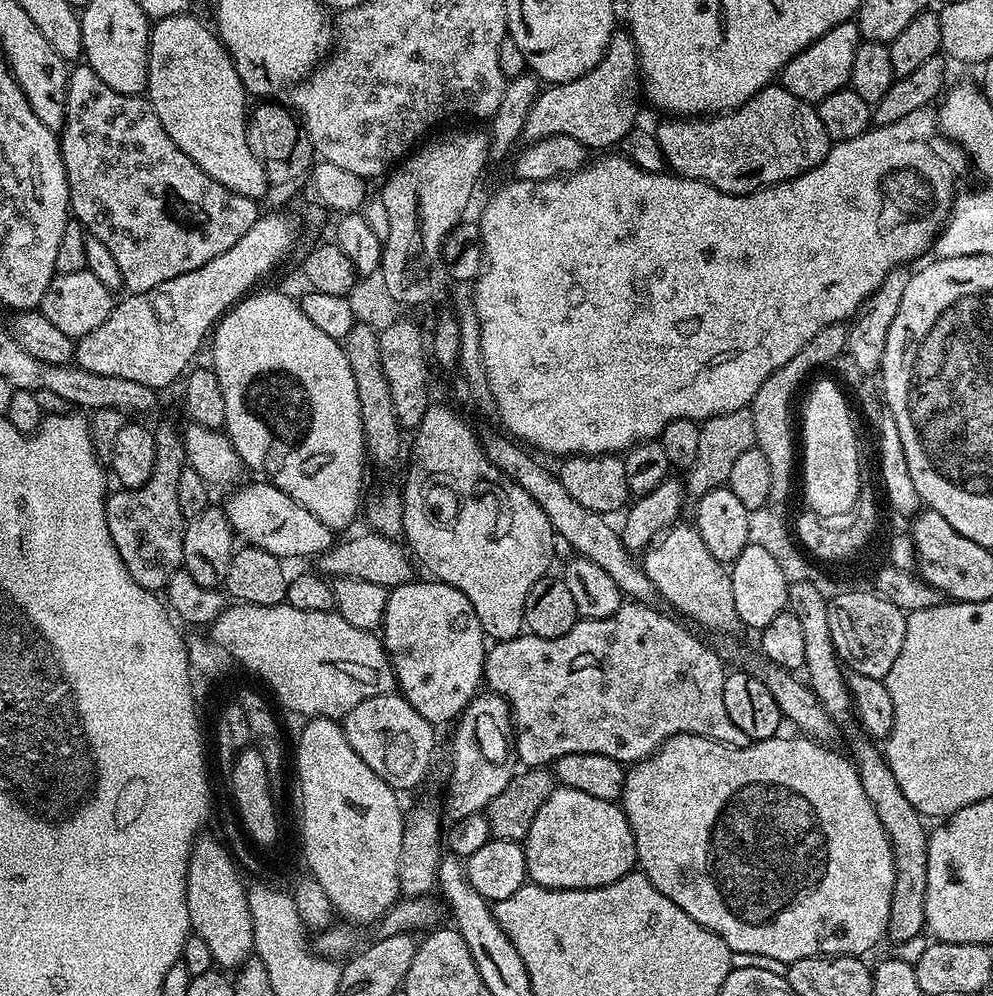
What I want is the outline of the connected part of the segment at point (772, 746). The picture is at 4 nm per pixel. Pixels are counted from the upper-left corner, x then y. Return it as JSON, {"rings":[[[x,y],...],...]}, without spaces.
{"rings":[[[678,734],[665,740],[652,755],[638,760],[624,773],[624,789],[620,791],[619,803],[630,822],[636,847],[636,863],[639,871],[674,906],[686,910],[694,922],[706,926],[733,953],[758,954],[762,958],[774,958],[785,966],[795,960],[811,956],[858,956],[863,957],[881,939],[885,939],[890,918],[890,898],[894,894],[894,858],[892,847],[862,790],[856,768],[847,755],[839,756],[828,746],[800,734],[784,736],[777,734],[768,740],[749,742],[746,746],[735,748],[729,744],[719,744],[705,736]]]}

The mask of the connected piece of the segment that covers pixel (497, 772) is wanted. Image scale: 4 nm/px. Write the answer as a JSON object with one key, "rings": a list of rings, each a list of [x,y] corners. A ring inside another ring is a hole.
{"rings":[[[481,691],[460,713],[455,721],[456,733],[452,736],[452,765],[448,768],[448,797],[444,804],[448,807],[452,820],[466,818],[475,812],[484,812],[491,800],[498,798],[502,790],[512,781],[513,769],[508,769],[508,759],[514,756],[514,729],[512,709],[497,692]]]}

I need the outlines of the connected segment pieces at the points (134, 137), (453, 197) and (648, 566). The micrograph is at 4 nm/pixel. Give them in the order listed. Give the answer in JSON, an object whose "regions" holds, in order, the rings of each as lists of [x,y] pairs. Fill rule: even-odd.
{"regions":[[[[73,67],[68,73],[66,118],[64,128],[58,134],[58,139],[68,179],[68,203],[71,215],[79,220],[85,233],[98,238],[98,242],[102,242],[102,246],[106,246],[106,250],[110,250],[114,262],[118,262],[118,270],[122,270],[122,282],[129,293],[154,290],[154,286],[162,286],[162,282],[170,282],[170,278],[178,278],[178,274],[186,274],[190,270],[198,270],[198,266],[206,266],[206,262],[210,262],[210,258],[218,258],[218,254],[226,254],[226,250],[230,250],[230,246],[234,246],[234,242],[238,242],[238,238],[242,238],[242,234],[246,234],[246,230],[250,230],[250,226],[254,226],[258,215],[257,201],[246,198],[242,194],[234,194],[230,190],[226,190],[226,186],[214,182],[214,178],[210,178],[210,174],[203,172],[174,143],[170,134],[166,134],[162,122],[158,122],[158,114],[154,114],[152,105],[143,95],[127,96],[110,90],[110,86],[106,86],[106,82],[102,82],[102,78],[98,78],[98,74],[94,74],[92,68]]],[[[452,132],[441,140],[429,139],[425,148],[417,147],[407,158],[399,161],[387,173],[383,181],[387,217],[390,222],[389,236],[382,241],[384,249],[380,259],[380,273],[386,290],[392,297],[404,304],[432,304],[444,296],[450,285],[450,277],[444,268],[444,239],[454,225],[465,219],[464,211],[468,208],[468,199],[476,188],[476,179],[484,172],[487,163],[489,133],[484,132]]],[[[677,523],[648,545],[642,556],[644,572],[654,582],[657,597],[677,608],[685,621],[693,620],[704,628],[713,628],[716,634],[731,633],[738,624],[734,594],[730,590],[731,571],[706,550],[706,542],[702,542],[696,527],[684,523]]]]}

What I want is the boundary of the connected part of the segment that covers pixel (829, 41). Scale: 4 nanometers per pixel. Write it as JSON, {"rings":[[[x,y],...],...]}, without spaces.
{"rings":[[[855,19],[834,26],[834,30],[826,30],[822,38],[818,38],[806,50],[802,50],[778,74],[780,87],[790,90],[794,98],[804,100],[813,106],[819,104],[822,98],[834,94],[834,90],[849,87],[854,70],[854,54],[862,42],[859,23]]]}

